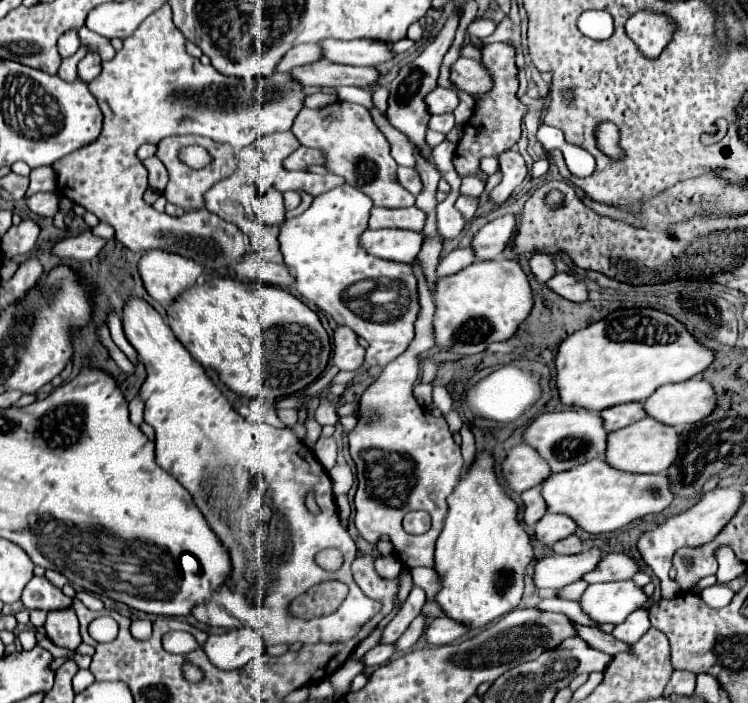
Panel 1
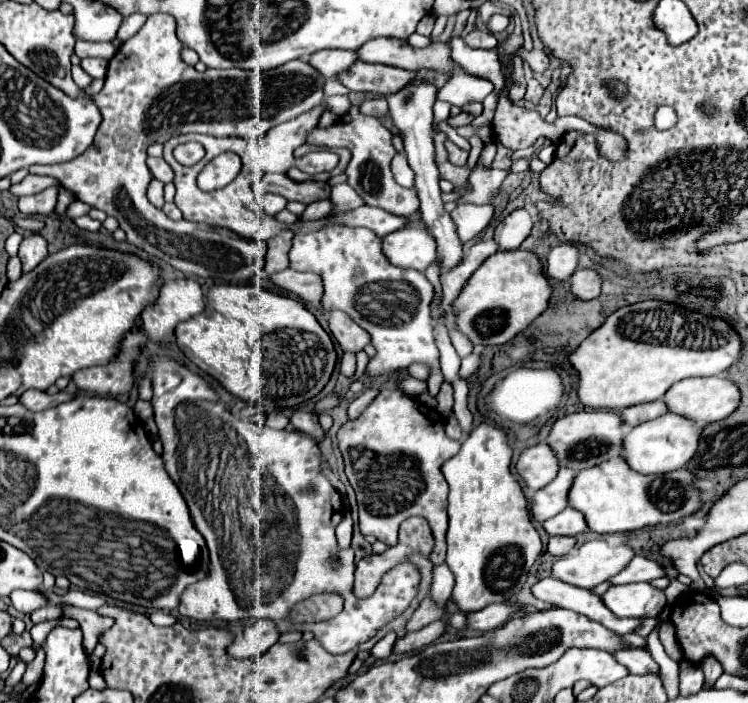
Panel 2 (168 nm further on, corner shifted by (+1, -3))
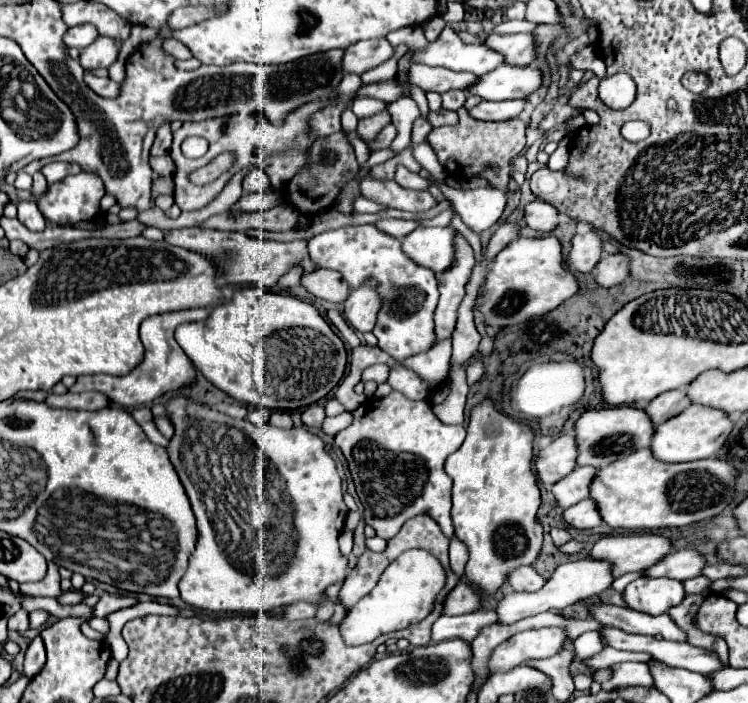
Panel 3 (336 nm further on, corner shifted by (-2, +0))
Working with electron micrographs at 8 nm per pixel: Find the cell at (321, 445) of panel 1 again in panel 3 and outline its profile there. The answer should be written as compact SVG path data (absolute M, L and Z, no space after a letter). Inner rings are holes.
M318 404L308 406L308 408L302 412L302 422L304 422L310 430L318 432L318 430L322 428L322 422L324 422L324 408L318 406Z

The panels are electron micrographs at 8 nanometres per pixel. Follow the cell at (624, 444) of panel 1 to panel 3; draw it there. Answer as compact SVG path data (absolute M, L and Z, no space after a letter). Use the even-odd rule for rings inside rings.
M690 404L682 414L656 426L650 450L652 450L654 458L658 458L660 462L702 460L702 458L714 456L724 446L724 440L730 434L730 430L732 430L732 422L720 410L700 406L700 404Z

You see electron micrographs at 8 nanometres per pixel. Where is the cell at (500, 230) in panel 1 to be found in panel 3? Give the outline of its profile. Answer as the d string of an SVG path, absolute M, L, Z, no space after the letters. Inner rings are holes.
M534 200L524 208L522 224L532 230L548 234L556 228L556 216L558 216L558 212L554 206L550 206L548 202L542 202L542 200Z

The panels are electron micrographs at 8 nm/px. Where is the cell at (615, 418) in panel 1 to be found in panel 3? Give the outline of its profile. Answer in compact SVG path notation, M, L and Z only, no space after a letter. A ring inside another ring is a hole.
M678 388L678 390L670 390L670 392L656 396L646 406L646 414L650 414L650 420L658 426L658 424L666 422L668 418L680 414L688 406L690 406L690 400L686 398L686 392L682 388Z

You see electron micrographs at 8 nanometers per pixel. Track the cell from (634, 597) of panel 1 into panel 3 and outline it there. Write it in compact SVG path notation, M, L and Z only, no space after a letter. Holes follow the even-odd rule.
M638 578L622 594L628 608L646 614L664 614L684 598L684 586L670 578Z

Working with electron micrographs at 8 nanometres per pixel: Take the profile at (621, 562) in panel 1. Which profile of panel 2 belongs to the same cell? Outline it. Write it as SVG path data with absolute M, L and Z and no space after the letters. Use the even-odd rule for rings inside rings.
M635 557L631 561L631 565L627 565L627 569L623 569L623 573L615 575L611 579L611 583L619 585L619 583L637 583L637 581L653 581L653 579L659 579L659 577L665 577L665 567L659 565L657 561L653 559L647 559L647 557Z

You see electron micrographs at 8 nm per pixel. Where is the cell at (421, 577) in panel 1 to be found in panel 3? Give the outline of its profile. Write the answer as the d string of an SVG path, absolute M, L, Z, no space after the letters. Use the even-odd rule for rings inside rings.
M454 536L450 542L450 570L454 570L454 574L462 576L464 574L464 566L466 566L466 546Z

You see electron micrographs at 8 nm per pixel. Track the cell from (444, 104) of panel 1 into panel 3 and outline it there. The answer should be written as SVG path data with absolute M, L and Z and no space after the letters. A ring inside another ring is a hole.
M502 64L498 66L498 70L478 76L478 82L464 92L480 96L482 100L518 100L534 92L540 82L540 70L532 66L518 68Z

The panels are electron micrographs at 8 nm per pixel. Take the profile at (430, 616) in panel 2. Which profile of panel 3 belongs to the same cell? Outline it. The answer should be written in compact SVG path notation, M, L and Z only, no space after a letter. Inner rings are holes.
M460 580L458 586L454 586L454 590L446 596L442 614L446 614L446 616L468 614L468 612L478 610L478 606L480 606L480 598L478 598L476 590L468 582Z

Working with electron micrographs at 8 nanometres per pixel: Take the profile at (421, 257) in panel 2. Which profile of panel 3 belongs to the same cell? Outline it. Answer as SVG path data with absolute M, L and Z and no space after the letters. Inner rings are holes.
M418 226L410 236L402 238L402 252L420 266L434 272L446 270L454 260L454 230Z

